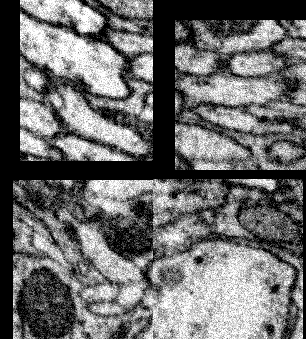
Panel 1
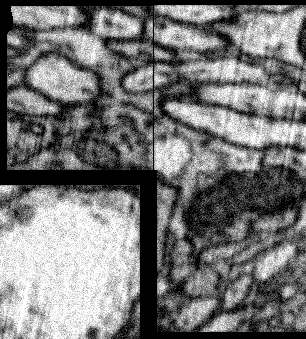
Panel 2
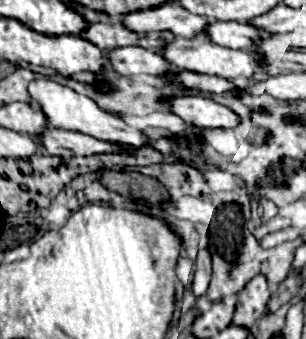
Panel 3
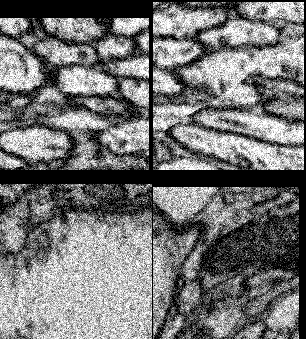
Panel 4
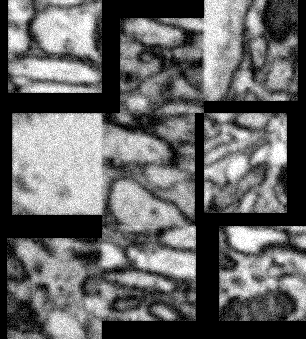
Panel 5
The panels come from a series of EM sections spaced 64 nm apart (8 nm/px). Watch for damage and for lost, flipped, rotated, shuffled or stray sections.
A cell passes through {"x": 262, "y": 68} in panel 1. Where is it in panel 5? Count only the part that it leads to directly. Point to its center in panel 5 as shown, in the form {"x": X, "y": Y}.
{"x": 13, "y": 10}

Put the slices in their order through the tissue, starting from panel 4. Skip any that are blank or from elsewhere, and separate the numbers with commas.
4, 2, 5, 3, 1

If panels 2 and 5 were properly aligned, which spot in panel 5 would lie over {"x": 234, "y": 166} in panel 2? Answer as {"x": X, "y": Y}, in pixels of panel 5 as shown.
{"x": 238, "y": 278}

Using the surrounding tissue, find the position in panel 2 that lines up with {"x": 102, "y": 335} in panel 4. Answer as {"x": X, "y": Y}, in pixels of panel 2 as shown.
{"x": 65, "y": 304}

